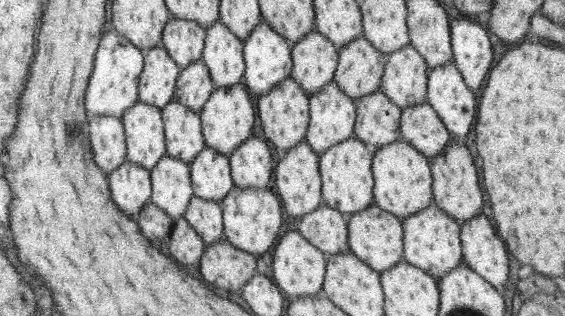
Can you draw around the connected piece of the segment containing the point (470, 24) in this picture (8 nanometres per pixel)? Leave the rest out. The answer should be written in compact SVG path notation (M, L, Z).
M470 16L455 18L452 25L454 62L466 84L476 90L484 84L494 62L488 32Z

